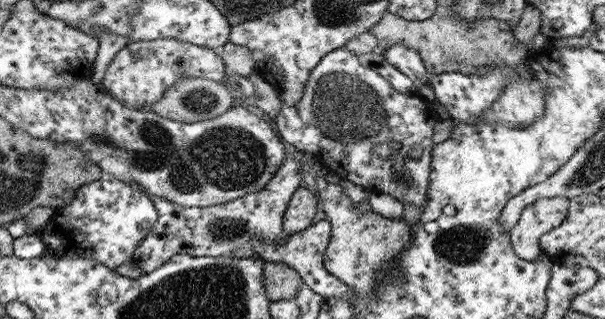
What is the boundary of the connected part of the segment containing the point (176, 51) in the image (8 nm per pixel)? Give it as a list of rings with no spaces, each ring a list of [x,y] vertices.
[[[178,39],[139,40],[127,44],[115,54],[101,82],[119,102],[141,109],[148,103],[159,101],[175,82],[185,76],[222,82],[225,79],[224,67],[221,56],[215,54],[211,47],[201,47]]]

